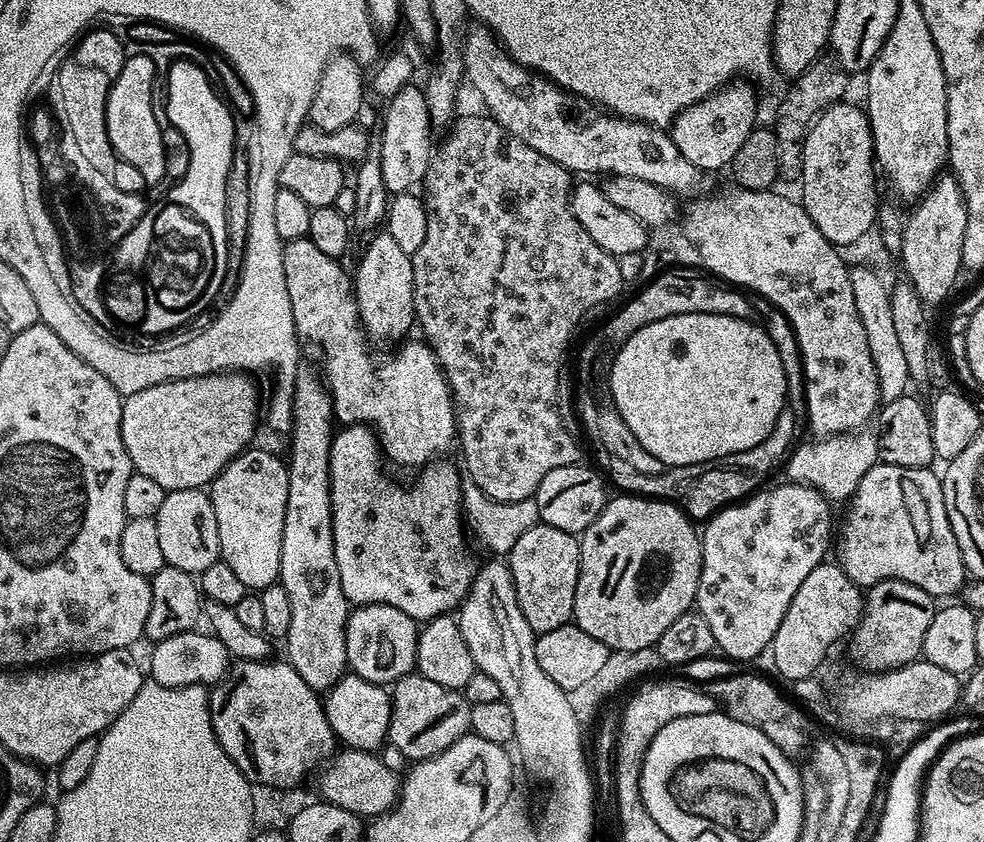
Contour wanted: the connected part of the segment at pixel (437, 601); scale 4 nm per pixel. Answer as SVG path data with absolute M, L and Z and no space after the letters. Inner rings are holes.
M350 424L341 427L333 435L330 446L330 478L332 479L332 525L334 526L334 558L338 562L338 578L342 582L342 594L346 594L349 605L359 606L362 604L385 604L394 606L402 610L412 620L417 622L427 622L436 616L452 614L459 609L468 596L468 591L472 585L472 580L476 577L478 560L472 557L472 552L468 549L468 544L464 541L466 536L466 524L462 519L462 476L452 464L448 462L433 462L425 464L419 469L416 485L407 492L400 484L395 484L390 477L384 473L385 457L382 455L379 440L376 439L375 432L367 424Z

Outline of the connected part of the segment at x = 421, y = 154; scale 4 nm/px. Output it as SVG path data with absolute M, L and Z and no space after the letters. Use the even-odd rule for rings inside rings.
M423 87L403 88L392 97L386 108L388 113L384 116L384 129L381 130L378 141L382 178L389 193L411 192L417 186L423 185L428 164L434 155L434 144L432 146L434 129Z

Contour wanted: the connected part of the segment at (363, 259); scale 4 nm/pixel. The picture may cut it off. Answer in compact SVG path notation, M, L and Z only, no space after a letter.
M386 230L377 231L369 240L372 241L365 246L364 253L360 256L360 265L354 271L354 291L360 311L360 323L373 341L400 342L414 328L416 315L412 257L406 254L406 250L399 248L398 242L394 242L394 238L390 238Z

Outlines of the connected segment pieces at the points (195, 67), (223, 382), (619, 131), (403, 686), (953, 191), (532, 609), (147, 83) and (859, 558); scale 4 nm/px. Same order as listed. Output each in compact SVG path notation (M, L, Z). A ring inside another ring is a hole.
M180 59L168 65L166 76L166 114L169 122L186 140L190 150L188 168L180 182L174 185L165 197L154 203L160 212L146 210L141 216L152 220L152 224L176 224L176 228L160 228L160 232L188 232L188 228L201 228L200 232L220 232L220 228L230 228L226 217L228 200L228 176L234 154L235 115L225 99L215 92L207 74L197 61Z
M215 372L209 376L195 376L194 378L186 378L185 380L171 380L170 382L162 382L158 386L149 386L146 390L138 390L138 394L130 394L123 397L124 405L122 406L122 442L126 446L126 454L130 458L133 469L135 471L146 474L146 478L154 478L154 482L158 482L158 486L162 486L169 492L174 490L186 490L187 488L204 488L211 485L221 470L232 461L235 456L239 456L253 443L252 435L256 432L256 411L261 411L262 396L260 400L260 392L256 389L256 384L251 375L243 372Z
M469 27L464 35L464 75L467 83L472 83L473 90L480 95L481 102L488 107L485 108L487 115L499 122L507 132L514 134L514 138L522 138L526 146L534 146L538 154L558 162L573 174L604 172L608 176L642 178L642 182L654 182L654 186L680 196L686 192L700 194L713 187L713 177L706 174L703 168L694 166L694 162L682 158L682 150L674 146L671 135L665 129L644 124L640 120L627 120L624 116L609 114L591 100L559 88L552 80L513 60L512 55L500 45L489 28L475 27Z
M419 674L403 676L391 685L392 713L388 727L387 743L402 750L408 762L434 758L442 754L458 738L469 735L472 726L472 705L463 691L438 686L438 682L430 682L430 678Z
M951 174L941 175L927 194L915 205L916 208L911 213L907 213L904 221L904 233L902 234L902 246L898 253L899 259L904 259L903 275L914 286L914 290L920 295L925 305L940 304L952 292L952 287L956 284L956 279L962 275L962 238L966 234L966 202L960 189L960 183Z
M535 524L518 542L514 542L514 550L509 552L506 563L514 578L514 590L518 594L518 606L522 606L522 614L526 614L526 622L530 622L532 631L539 634L558 630L558 626L572 620L574 610L574 590L578 586L580 573L580 541L573 533L558 530L549 524Z
M127 55L107 98L106 124L111 145L117 157L134 166L150 188L163 180L168 166L164 134L154 108L156 71L158 65L147 55Z
M878 462L866 470L866 474L862 474L858 490L854 490L846 504L848 513L844 516L844 537L840 540L838 557L840 567L861 589L867 590L883 580L901 580L926 590L926 594L933 598L952 598L956 591L957 595L965 587L964 559L946 514L944 485L941 477L937 473L935 476L932 471L931 467L907 468Z

